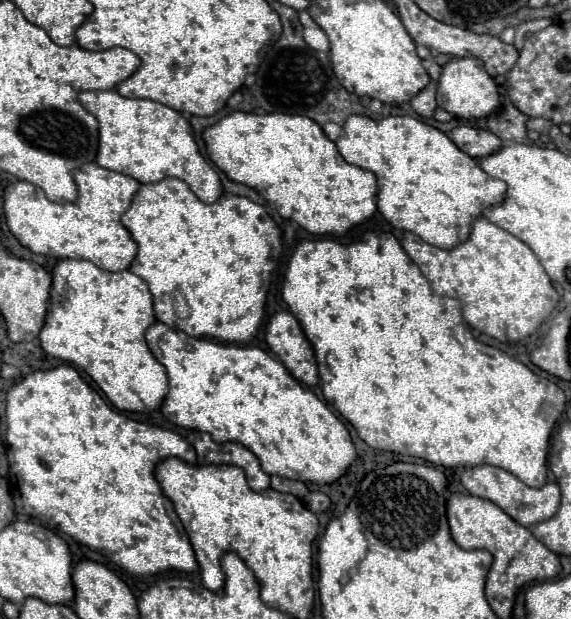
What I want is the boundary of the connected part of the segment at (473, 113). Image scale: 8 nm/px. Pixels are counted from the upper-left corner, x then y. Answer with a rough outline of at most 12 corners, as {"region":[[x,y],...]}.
{"region":[[454,58],[440,74],[438,106],[482,118],[500,104],[478,58]]}

